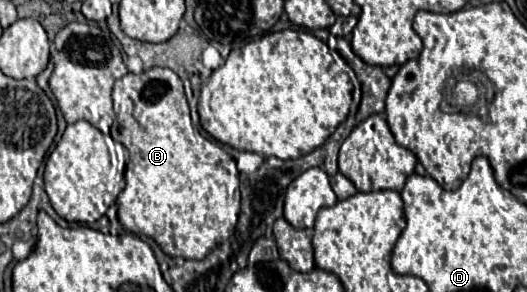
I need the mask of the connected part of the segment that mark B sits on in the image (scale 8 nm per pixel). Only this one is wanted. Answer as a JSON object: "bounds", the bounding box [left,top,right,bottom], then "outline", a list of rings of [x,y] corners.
{"bounds":[111,68,241,260],"outline":[[[151,68],[151,70],[145,70],[141,74],[125,74],[123,78],[119,78],[113,86],[113,104],[115,104],[115,112],[117,112],[117,119],[114,121],[111,127],[111,136],[118,144],[123,145],[127,151],[125,160],[129,160],[127,164],[127,172],[125,172],[125,180],[127,180],[127,186],[125,190],[117,196],[117,208],[119,208],[119,222],[133,234],[145,234],[145,236],[151,236],[157,240],[157,244],[161,246],[161,250],[169,256],[183,256],[183,258],[191,258],[191,260],[203,260],[215,246],[219,246],[221,242],[225,242],[236,230],[238,217],[241,206],[241,193],[240,193],[240,181],[239,170],[235,166],[235,160],[217,144],[217,142],[211,142],[207,138],[203,138],[191,124],[191,116],[189,116],[189,104],[187,104],[187,98],[185,98],[185,90],[183,90],[183,82],[181,78],[169,70],[169,68]]]}

